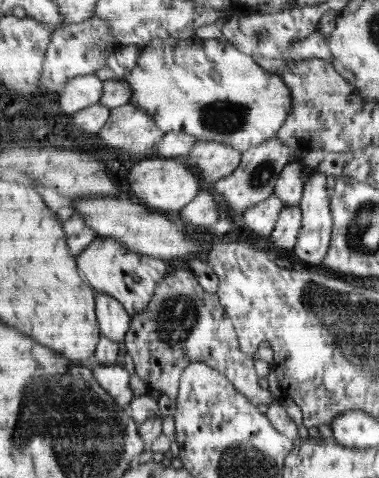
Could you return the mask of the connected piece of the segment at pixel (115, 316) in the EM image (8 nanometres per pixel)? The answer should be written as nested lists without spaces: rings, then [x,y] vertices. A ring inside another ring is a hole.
[[[96,293],[95,314],[98,316],[99,331],[104,337],[116,344],[126,339],[131,315],[119,300],[106,293]]]

